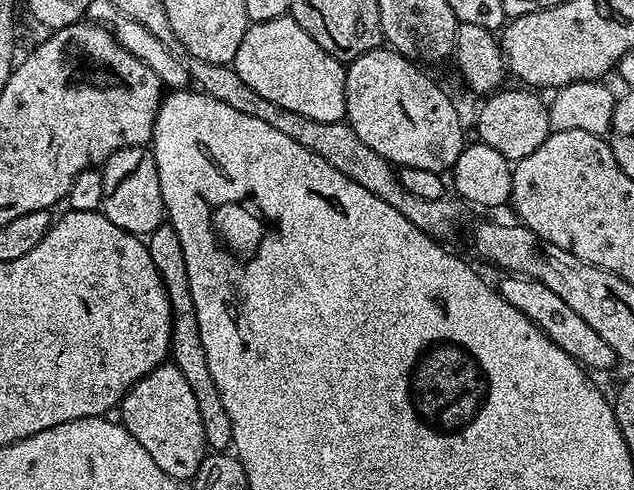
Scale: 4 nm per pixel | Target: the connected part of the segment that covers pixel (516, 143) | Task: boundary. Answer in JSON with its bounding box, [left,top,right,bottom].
[476,90,552,161]

